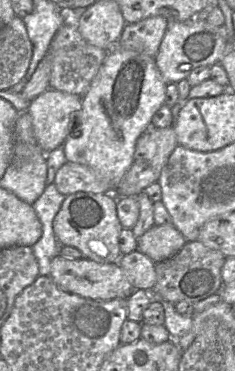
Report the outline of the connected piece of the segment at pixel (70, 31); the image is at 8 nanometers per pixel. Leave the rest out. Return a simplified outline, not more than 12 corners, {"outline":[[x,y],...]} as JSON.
{"outline":[[75,24],[56,32],[49,88],[85,94],[108,53]]}

